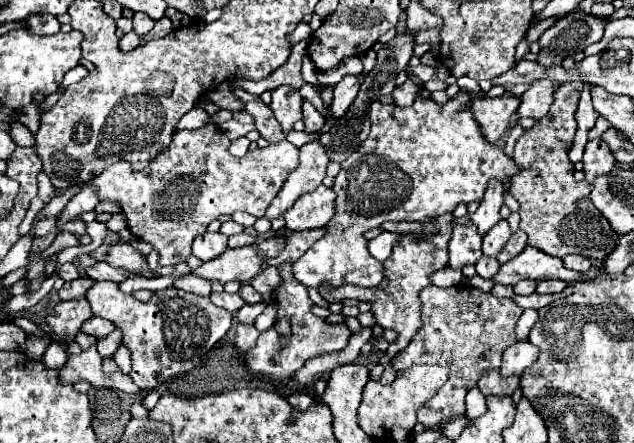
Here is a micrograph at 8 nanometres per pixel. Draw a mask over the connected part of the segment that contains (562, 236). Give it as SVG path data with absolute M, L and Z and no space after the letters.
M568 82L562 84L560 90L554 92L554 104L550 106L548 116L538 120L530 130L526 130L514 146L514 160L522 168L522 174L516 174L510 182L510 194L520 202L520 228L528 234L528 244L550 254L550 256L566 256L566 254L582 254L588 258L606 258L616 246L618 234L610 228L608 220L596 210L596 206L590 202L592 184L582 180L576 182L572 178L572 162L568 160L568 144L574 138L576 132L576 120L574 112L578 106L578 98L583 90L582 82Z

